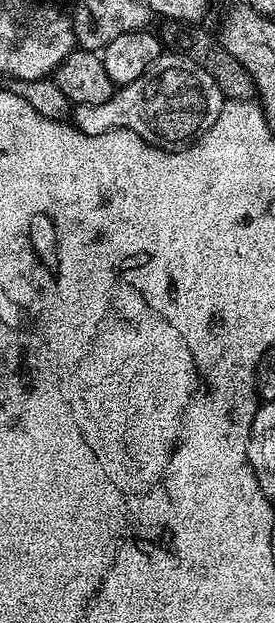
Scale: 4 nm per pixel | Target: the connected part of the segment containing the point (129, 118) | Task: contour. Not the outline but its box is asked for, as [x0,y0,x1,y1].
[72,70,175,147]

